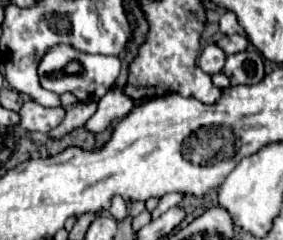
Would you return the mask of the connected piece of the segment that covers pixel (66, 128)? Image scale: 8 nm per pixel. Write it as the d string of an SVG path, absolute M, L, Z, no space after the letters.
M88 101L88 103L80 103L80 105L76 105L76 107L68 109L64 121L62 121L58 127L50 129L50 131L48 131L48 137L50 137L50 139L62 139L64 135L72 133L74 129L80 129L80 127L96 113L96 107L98 107L96 101Z

